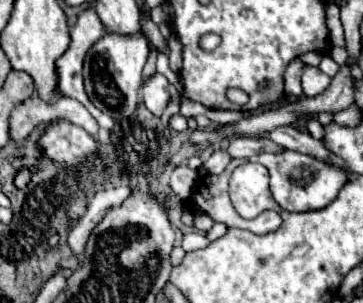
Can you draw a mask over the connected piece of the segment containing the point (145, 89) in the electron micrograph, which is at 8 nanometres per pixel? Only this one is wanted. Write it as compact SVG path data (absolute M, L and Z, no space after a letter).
M156 72L148 80L144 80L142 88L140 88L140 96L142 96L144 106L154 116L162 116L162 112L164 112L164 108L168 104L168 98L170 98L166 76L162 76L160 72Z

